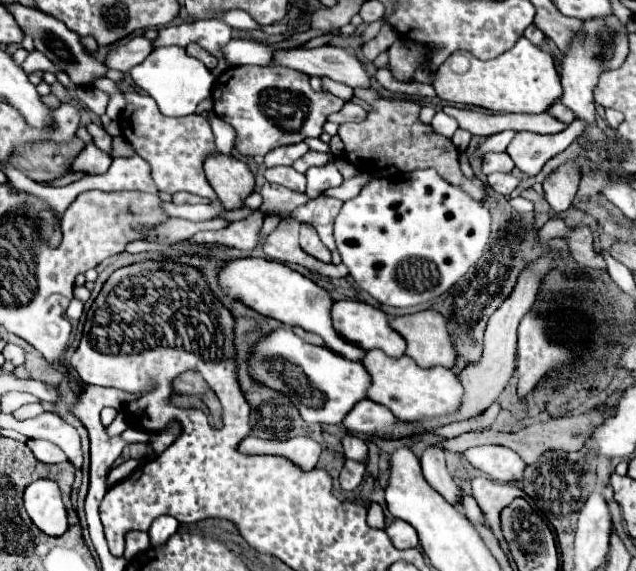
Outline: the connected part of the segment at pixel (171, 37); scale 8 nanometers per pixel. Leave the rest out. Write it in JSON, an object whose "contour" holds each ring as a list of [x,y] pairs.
{"contour":[[[217,19],[167,25],[167,27],[159,29],[159,35],[153,41],[153,47],[163,47],[163,45],[187,47],[189,43],[197,43],[203,49],[207,49],[211,55],[217,57],[219,62],[212,73],[218,77],[227,69],[223,47],[231,41],[231,33],[233,33],[233,29],[229,25],[225,25],[223,21],[217,21]]]}

